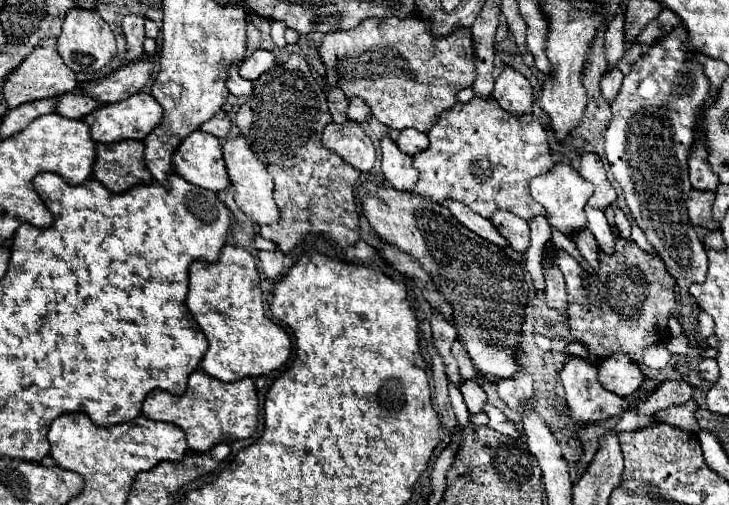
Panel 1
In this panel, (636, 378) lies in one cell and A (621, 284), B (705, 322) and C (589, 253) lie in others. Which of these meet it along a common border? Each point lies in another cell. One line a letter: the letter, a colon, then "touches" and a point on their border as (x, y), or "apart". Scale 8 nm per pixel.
A: touches (622, 353)
B: apart
C: apart

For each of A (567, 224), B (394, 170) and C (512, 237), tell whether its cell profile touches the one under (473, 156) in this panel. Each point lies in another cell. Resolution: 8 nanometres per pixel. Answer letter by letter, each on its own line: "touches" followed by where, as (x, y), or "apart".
A: touches (530, 192)
B: touches (417, 172)
C: touches (511, 212)

